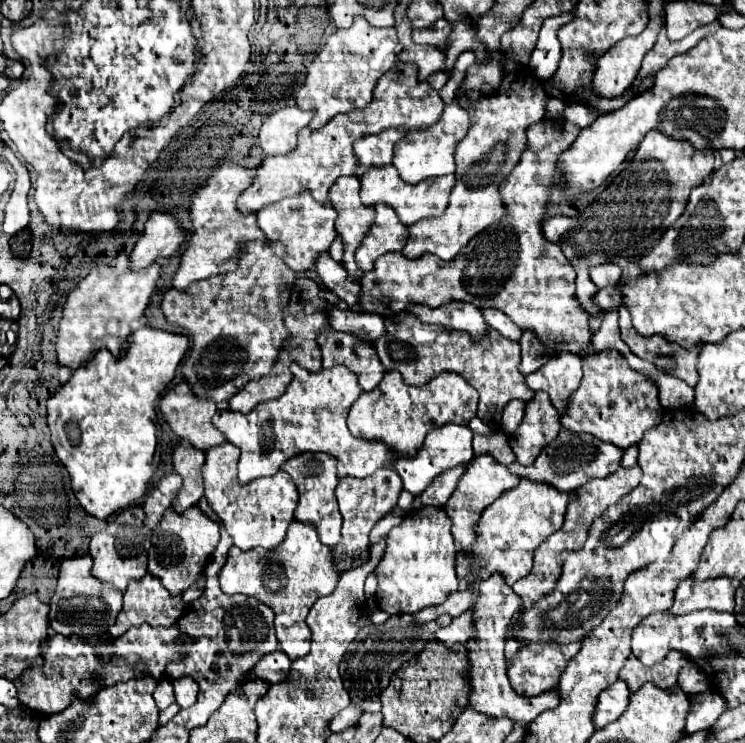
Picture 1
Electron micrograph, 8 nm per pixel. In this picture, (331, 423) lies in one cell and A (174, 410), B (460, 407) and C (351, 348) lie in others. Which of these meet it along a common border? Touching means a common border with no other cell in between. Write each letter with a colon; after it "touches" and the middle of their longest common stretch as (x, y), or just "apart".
A: touches (217, 427)
B: touches (365, 438)
C: touches (357, 379)

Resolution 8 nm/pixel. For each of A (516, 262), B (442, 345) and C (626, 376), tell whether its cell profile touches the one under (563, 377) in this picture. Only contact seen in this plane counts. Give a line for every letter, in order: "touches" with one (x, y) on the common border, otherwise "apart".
A: touches (573, 353)
B: touches (526, 385)
C: touches (574, 389)

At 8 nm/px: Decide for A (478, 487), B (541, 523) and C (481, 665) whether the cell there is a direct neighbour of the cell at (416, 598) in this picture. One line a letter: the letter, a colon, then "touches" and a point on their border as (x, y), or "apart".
A: touches (451, 526)
B: touches (455, 568)
C: touches (437, 604)

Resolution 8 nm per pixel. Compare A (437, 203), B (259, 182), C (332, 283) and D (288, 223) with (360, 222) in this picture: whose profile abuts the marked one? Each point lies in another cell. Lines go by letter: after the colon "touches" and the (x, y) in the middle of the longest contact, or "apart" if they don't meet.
A: touches (360, 195)
B: touches (336, 181)
C: touches (348, 273)
D: touches (335, 219)

